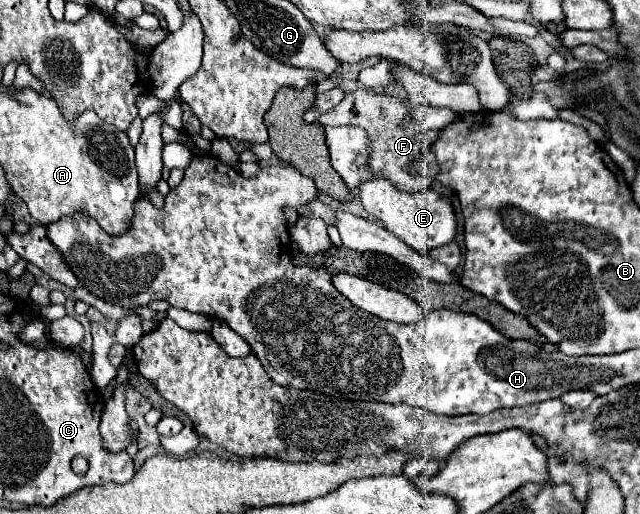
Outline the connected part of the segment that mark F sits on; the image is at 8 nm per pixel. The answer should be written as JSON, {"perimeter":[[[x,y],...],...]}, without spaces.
{"perimeter":[[[353,90],[349,92],[333,110],[325,112],[319,122],[329,124],[353,124],[367,130],[373,144],[373,154],[369,158],[371,170],[381,178],[391,180],[393,186],[405,192],[421,192],[433,184],[437,178],[437,160],[433,154],[433,138],[425,134],[425,128],[411,118],[411,108],[405,100],[393,96],[391,92],[373,90]]]}

